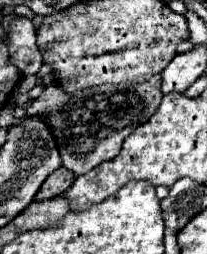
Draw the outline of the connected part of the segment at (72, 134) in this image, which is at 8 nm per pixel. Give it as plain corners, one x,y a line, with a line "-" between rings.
153,75
139,83
123,83
123,85
97,85
87,87
83,91
75,91
65,103
63,87
47,87
39,99
31,103
25,111
27,117
41,117
53,131
55,143
61,153
63,167
73,171
75,175
85,175
93,167
101,165
117,157
123,141
149,117
157,111
163,91
161,91
161,75

